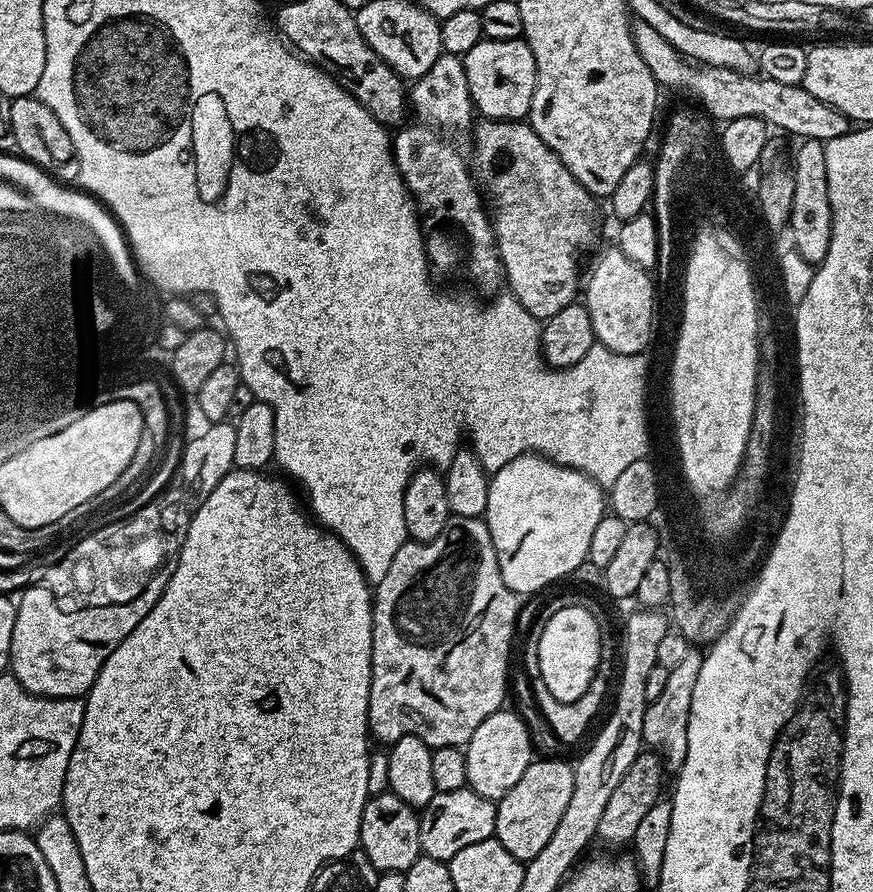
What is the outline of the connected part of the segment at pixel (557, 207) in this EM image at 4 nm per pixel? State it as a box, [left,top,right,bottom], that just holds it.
[470,119,596,322]

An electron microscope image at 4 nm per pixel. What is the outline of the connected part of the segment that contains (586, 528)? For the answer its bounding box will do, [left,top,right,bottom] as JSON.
[484,454,606,592]

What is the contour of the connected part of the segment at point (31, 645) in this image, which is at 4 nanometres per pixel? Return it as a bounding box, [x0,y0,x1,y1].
[8,570,172,698]

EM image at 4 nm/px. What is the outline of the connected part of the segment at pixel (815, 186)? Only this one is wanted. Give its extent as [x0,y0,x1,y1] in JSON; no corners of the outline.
[787,140,832,266]

